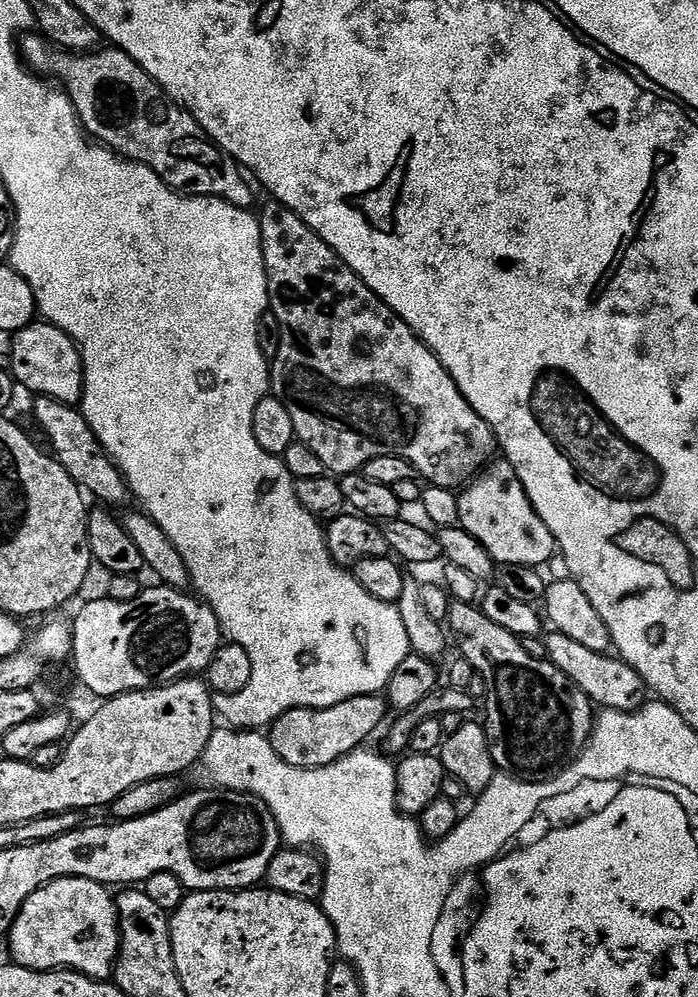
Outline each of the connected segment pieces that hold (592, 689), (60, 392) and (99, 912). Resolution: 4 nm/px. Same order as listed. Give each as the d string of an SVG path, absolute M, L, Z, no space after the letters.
M552 630L549 633L549 636L543 637L548 651L547 659L551 660L554 666L558 666L558 670L562 670L562 674L566 674L566 678L570 678L574 686L582 689L591 698L593 705L614 712L635 712L645 703L644 679L629 664L615 655L590 650L587 646L566 638L566 634L561 632Z
M33 322L29 328L15 333L12 341L13 368L11 373L16 378L21 389L29 388L36 392L37 397L48 396L63 404L79 405L84 398L84 359L80 356L80 349L70 337L58 326L47 322Z
M67 876L43 884L37 892L30 894L30 898L26 898L18 918L12 924L11 959L23 968L32 968L35 972L71 970L80 972L91 980L111 981L116 970L116 960L120 957L120 915L113 893L108 892L111 891L105 885L77 876Z

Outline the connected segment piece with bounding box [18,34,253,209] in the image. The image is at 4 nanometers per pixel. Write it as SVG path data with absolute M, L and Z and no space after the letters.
M25 35L18 44L23 63L37 74L47 74L49 77L57 76L57 78L52 78L59 81L71 98L72 105L80 115L80 122L83 124L85 132L93 141L112 149L125 160L137 160L139 164L152 168L170 187L183 190L189 196L213 196L239 208L251 209L253 207L253 185L251 183L248 185L243 180L245 177L242 175L240 165L231 158L222 159L220 149L204 135L196 119L190 113L185 112L179 104L172 101L160 89L158 82L154 78L150 78L150 74L146 74L146 70L142 70L142 66L138 66L138 62L134 62L132 56L127 56L125 52L121 52L115 46L101 47L99 50L91 52L69 54L53 44L47 35L32 35Z

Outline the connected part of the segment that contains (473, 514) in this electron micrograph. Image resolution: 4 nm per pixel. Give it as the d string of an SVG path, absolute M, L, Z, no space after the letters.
M493 459L479 475L468 481L459 497L459 527L478 538L497 565L517 564L539 569L540 564L546 563L552 555L557 555L556 539L534 510L509 460Z

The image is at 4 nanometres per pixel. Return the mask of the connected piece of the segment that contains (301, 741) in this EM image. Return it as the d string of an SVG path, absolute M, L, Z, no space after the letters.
M383 695L359 696L329 708L295 708L275 717L266 735L274 754L295 768L321 768L338 762L346 754L363 749L380 728L390 705Z

